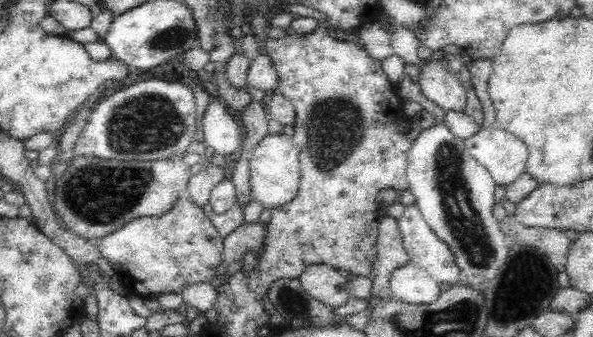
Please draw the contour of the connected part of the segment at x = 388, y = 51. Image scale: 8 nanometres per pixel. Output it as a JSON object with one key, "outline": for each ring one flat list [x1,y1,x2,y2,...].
{"outline":[[378,20,372,23,364,23,354,32,358,35,358,42,372,59,382,60,393,54,391,30,382,27,382,23]]}

